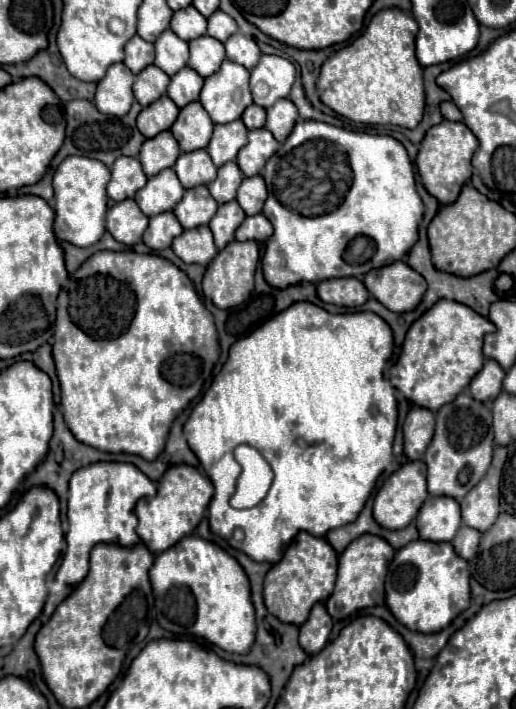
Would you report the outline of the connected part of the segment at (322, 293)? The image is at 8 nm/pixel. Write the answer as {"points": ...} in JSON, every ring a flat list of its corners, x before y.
{"points":[[331,278,317,284,317,294,323,302,337,306,361,306,367,302,369,292,357,278]]}

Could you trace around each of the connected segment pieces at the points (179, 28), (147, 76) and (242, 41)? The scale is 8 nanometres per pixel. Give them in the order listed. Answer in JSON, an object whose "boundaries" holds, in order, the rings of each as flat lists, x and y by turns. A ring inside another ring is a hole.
{"boundaries":[[[187,6,187,8,181,8,173,14,171,30,179,38,189,42,189,40,199,38,207,32,207,18,195,6]],[[151,64,145,70,141,70,141,74,135,76,133,94,141,106,149,106,151,102,155,102,159,96,165,94,167,84,169,84,169,76,161,68]],[[239,32,229,36,229,40,225,42,225,50,227,50,227,60,237,62,249,70,257,64,259,56,261,56,261,50,255,44,255,40,249,36,243,36]]]}

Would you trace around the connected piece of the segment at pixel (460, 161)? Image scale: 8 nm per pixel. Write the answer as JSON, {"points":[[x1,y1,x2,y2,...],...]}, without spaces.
{"points":[[443,120,441,124,437,124,437,126,427,130,427,134,425,134,423,142,421,142,421,148,419,148,415,164,417,164,419,176,423,180,423,186,441,204,455,202,455,198,459,196,461,188,469,182,469,178,473,174,471,158,473,158,475,150,477,150,477,136,463,122]]}

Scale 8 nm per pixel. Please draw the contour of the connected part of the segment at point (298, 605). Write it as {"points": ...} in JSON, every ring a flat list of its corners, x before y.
{"points":[[309,532,297,534,289,544,283,558,271,566,265,576,265,606,281,622,301,626,315,602,325,602,335,586,337,578,337,552,325,538,313,536]]}

